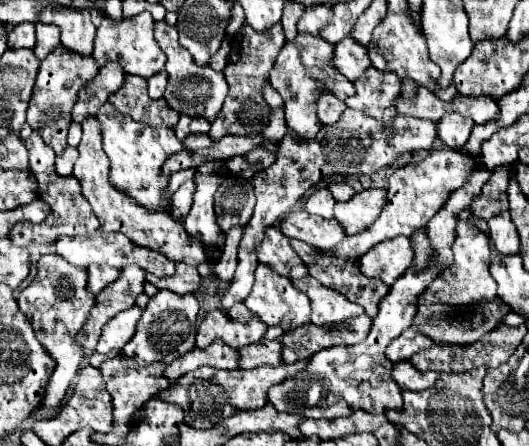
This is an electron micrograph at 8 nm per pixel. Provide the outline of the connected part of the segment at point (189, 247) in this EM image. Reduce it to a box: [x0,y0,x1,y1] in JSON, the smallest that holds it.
[75,117,209,263]

